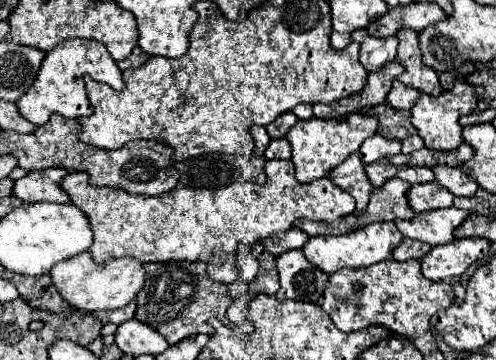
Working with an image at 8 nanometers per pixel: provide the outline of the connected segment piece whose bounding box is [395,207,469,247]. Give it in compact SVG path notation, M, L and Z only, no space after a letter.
M435 209L427 213L419 213L413 219L399 219L395 221L397 229L401 231L403 237L417 239L423 243L429 243L431 247L435 245L445 245L453 241L453 231L467 219L467 211L463 209Z

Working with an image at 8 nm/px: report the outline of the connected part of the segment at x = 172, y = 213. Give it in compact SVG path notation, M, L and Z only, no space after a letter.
M267 161L267 183L257 185L241 179L219 189L177 187L163 195L133 195L123 189L93 187L87 173L71 171L61 189L71 197L91 223L93 245L89 247L95 263L105 263L117 257L133 257L147 261L205 261L207 275L221 283L233 283L237 275L237 247L239 243L257 243L271 233L289 231L295 219L335 221L355 211L355 199L333 185L327 177L313 183L299 183L295 179L291 161Z

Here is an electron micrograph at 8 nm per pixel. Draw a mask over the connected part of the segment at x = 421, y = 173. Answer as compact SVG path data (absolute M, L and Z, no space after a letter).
M405 167L397 171L397 177L407 181L409 185L417 185L417 183L429 183L433 181L433 171L429 167Z

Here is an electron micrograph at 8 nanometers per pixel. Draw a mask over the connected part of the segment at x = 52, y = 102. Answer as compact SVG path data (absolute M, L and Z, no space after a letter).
M91 39L63 41L59 47L53 47L53 51L45 55L41 69L37 73L37 79L33 81L29 91L15 101L17 111L33 125L47 123L47 119L53 113L59 113L67 119L79 119L79 115L91 115L93 109L85 91L85 81L83 81L85 75L89 75L93 81L109 83L113 89L123 87L121 69L117 67L109 51L99 41L91 41Z

